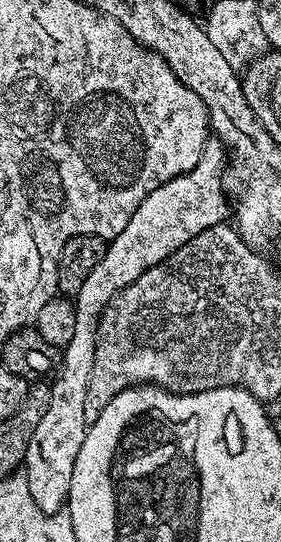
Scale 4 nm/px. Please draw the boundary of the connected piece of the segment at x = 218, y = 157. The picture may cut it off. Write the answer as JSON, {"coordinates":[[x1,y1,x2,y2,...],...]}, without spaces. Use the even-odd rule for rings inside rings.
{"coordinates":[[216,137,209,138,191,171,161,184,139,203,126,227,108,242,103,259,76,293,73,301,76,307,75,332,71,335,71,342,62,350,60,366,49,385,47,411,43,419,39,419,39,427,35,427,35,435,31,435,23,466,31,497,44,513,62,512,69,499,71,471,75,471,75,459,79,447,83,447,87,428,83,403,87,403,87,383,91,381,102,310,151,267,169,258,200,232,220,225,228,218,226,203,229,201,223,176,226,159,227,151,221,141]]}

